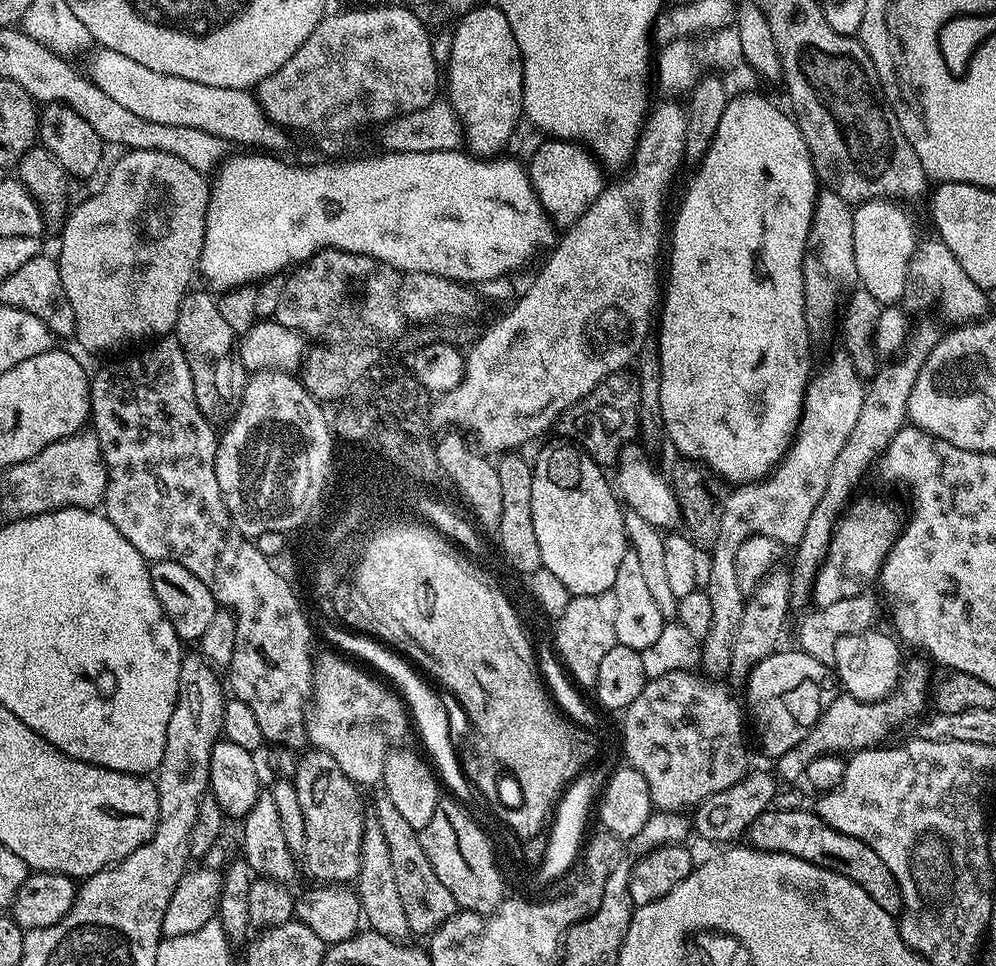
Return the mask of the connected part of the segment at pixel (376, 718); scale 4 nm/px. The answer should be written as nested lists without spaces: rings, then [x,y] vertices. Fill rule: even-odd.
[[[327,651],[315,657],[312,669],[312,699],[306,716],[307,743],[313,749],[330,754],[330,758],[342,766],[342,774],[346,774],[346,778],[350,778],[356,785],[379,785],[384,779],[384,759],[403,741],[400,739],[407,734],[408,726],[410,730],[409,713],[400,696],[387,683],[379,684],[380,680],[375,675],[367,676],[363,667],[355,668],[356,664],[351,659],[335,651]]]

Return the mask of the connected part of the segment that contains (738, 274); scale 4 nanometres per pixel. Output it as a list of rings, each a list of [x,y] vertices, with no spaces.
[[[760,96],[729,99],[722,120],[718,123],[716,136],[710,142],[703,159],[695,165],[696,173],[689,178],[688,189],[685,190],[676,213],[673,216],[671,213],[670,216],[672,257],[668,260],[668,277],[665,275],[662,280],[662,303],[658,308],[663,431],[682,455],[692,459],[689,461],[699,462],[716,473],[721,481],[732,486],[763,481],[784,459],[796,436],[796,428],[800,425],[804,392],[808,389],[808,381],[814,372],[812,352],[808,349],[808,323],[804,317],[804,251],[807,253],[810,248],[812,215],[815,214],[818,203],[818,177],[800,127],[785,112]]]

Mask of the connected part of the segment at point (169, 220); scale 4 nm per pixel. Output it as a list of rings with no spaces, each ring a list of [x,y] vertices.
[[[128,150],[123,155],[124,157],[109,170],[104,185],[89,200],[82,201],[77,208],[75,205],[59,229],[61,232],[58,263],[62,274],[62,286],[66,290],[66,298],[70,298],[70,306],[74,306],[74,318],[76,319],[74,340],[77,340],[88,352],[108,352],[111,348],[120,348],[123,344],[134,343],[135,340],[148,342],[153,338],[167,337],[176,325],[180,303],[183,302],[184,296],[188,295],[193,287],[192,275],[194,277],[197,275],[200,255],[202,254],[210,191],[210,184],[205,173],[194,170],[194,166],[190,166],[190,162],[182,162],[182,158],[174,158],[174,154],[166,154],[165,152]]]

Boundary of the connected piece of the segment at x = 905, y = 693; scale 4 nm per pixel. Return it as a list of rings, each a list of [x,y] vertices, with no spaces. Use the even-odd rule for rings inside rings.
[[[924,658],[919,659],[912,661],[909,659],[903,665],[898,687],[883,700],[860,701],[847,694],[840,694],[837,700],[829,699],[810,734],[806,734],[806,738],[802,738],[802,742],[798,742],[794,750],[786,750],[786,754],[775,757],[775,775],[781,781],[784,779],[786,783],[792,784],[796,779],[799,781],[803,777],[805,766],[814,762],[814,758],[825,754],[851,754],[862,748],[875,748],[883,745],[887,741],[884,739],[895,728],[908,723],[911,725],[921,715],[919,712],[923,710],[924,703],[928,704],[930,700],[929,661]]]

